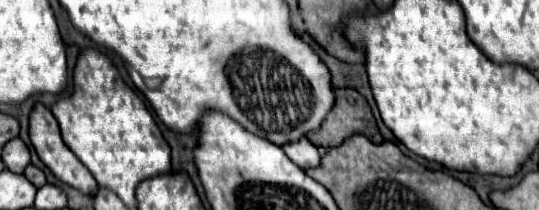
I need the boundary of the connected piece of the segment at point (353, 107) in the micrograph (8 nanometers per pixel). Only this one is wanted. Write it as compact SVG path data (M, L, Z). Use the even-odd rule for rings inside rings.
M335 89L335 105L323 119L321 127L309 131L307 137L317 147L333 147L355 131L367 135L373 143L383 141L365 97L353 89Z

